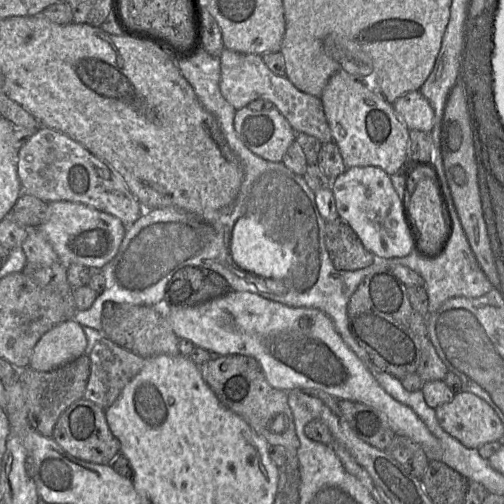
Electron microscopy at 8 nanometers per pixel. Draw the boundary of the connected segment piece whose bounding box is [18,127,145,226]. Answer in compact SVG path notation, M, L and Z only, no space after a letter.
M38 128L19 149L18 176L23 193L48 203L53 201L82 203L117 217L126 226L135 223L145 211L122 177L112 167L77 141L51 128Z

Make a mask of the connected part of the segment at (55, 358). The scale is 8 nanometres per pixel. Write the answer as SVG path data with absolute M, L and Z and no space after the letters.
M74 319L47 331L36 344L29 368L49 372L85 355L87 338Z

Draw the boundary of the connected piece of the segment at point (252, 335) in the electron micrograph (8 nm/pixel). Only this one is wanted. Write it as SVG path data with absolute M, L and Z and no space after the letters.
M231 291L222 297L192 307L170 308L165 300L152 306L167 317L179 339L188 339L195 347L205 349L213 356L240 354L255 358L260 363L268 383L276 389L287 392L317 389L337 399L372 406L387 416L395 434L407 436L418 443L429 460L442 460L443 447L440 440L412 408L394 399L380 386L368 367L343 341L331 318L324 312L315 308L287 306L247 291Z

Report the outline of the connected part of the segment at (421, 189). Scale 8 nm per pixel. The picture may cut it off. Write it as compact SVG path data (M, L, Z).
M433 174L417 184L409 201L407 214L415 223L421 248L435 251L449 234L449 214Z

